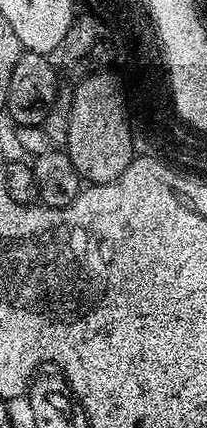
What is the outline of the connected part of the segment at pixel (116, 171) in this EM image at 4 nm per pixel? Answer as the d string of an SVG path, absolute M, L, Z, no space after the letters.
M84 76L76 84L80 85L69 104L65 134L65 152L70 155L80 178L93 185L117 179L133 159L128 102L123 102L123 93L113 78L99 76Z

